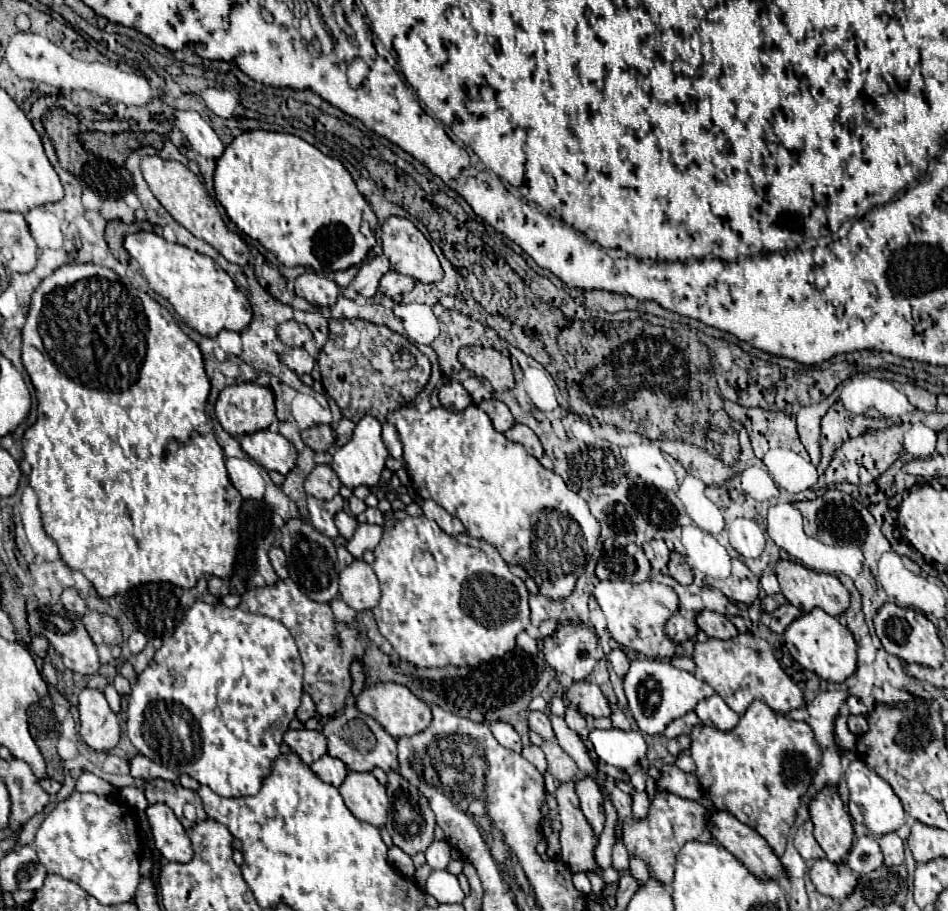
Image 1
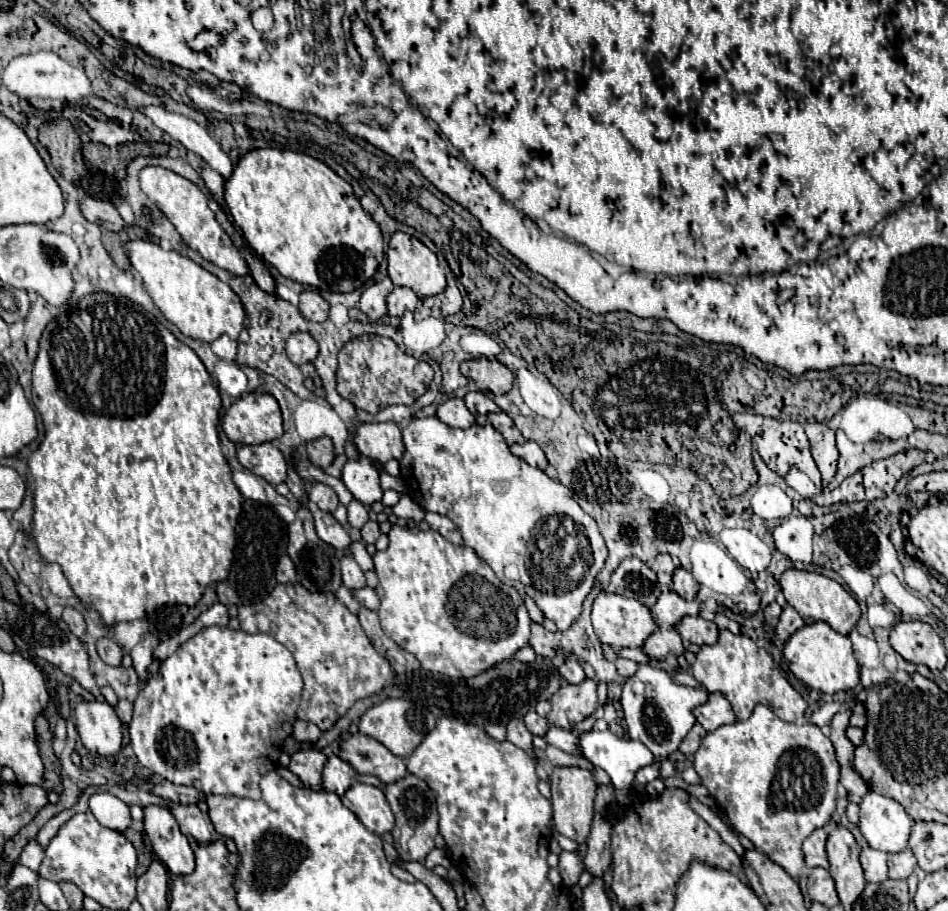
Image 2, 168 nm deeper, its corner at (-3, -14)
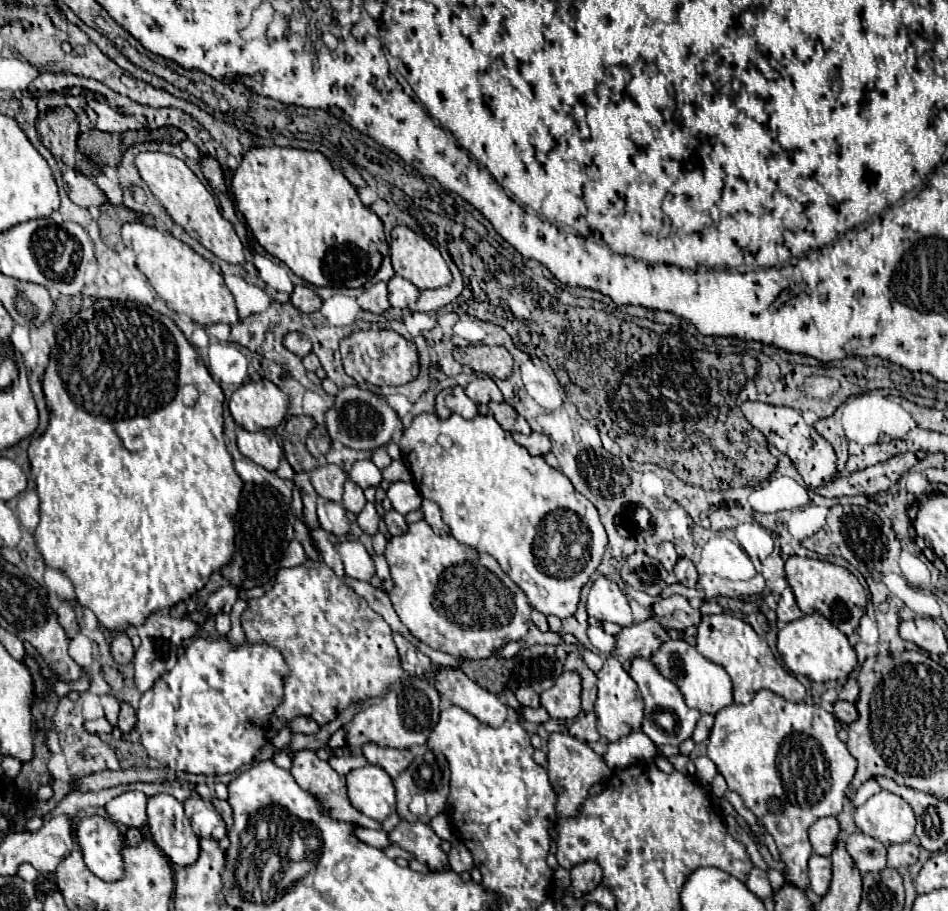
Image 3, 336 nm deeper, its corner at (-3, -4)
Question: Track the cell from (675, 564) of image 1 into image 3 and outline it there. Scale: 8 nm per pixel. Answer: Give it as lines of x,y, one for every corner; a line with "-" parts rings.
680,558
674,566
674,574
678,578
680,584
688,586
688,588
694,588
696,582
698,582
698,572
694,568
694,564
688,560
688,558

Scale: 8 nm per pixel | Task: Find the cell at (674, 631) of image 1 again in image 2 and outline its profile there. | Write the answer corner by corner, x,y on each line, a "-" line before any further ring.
658,628
656,632
652,632
642,644
642,650
648,658
658,658
658,660
668,660
670,656
676,658
684,654
682,640
674,628

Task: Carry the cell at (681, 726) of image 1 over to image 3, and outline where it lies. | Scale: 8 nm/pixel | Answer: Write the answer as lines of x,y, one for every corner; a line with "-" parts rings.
702,714
700,720
698,720
698,724
696,724
696,728
694,728
692,740
694,740
696,744
702,744
704,740
708,740
708,734
710,734
710,730
712,730
712,724
714,724
714,716

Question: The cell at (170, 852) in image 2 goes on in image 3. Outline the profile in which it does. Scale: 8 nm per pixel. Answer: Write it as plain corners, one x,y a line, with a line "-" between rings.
156,794
148,798
148,826
158,848
178,866
192,866
198,860
198,836
192,832
190,820
184,816
182,804
170,794

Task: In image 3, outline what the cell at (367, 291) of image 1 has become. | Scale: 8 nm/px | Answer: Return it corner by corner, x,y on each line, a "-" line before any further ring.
386,282
372,284
356,300
358,300
358,306
362,310
370,310
374,314
382,314
390,306
388,304
388,286
386,286

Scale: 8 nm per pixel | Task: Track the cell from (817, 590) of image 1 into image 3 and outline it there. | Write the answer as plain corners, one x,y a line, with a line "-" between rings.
792,556
786,562
784,570
786,570
788,584
796,596
796,602
804,614
814,614
814,612
822,614
846,636
850,636
858,628
858,622
862,614
866,612
868,596
852,572
830,562
810,560
810,558
800,558
800,556

